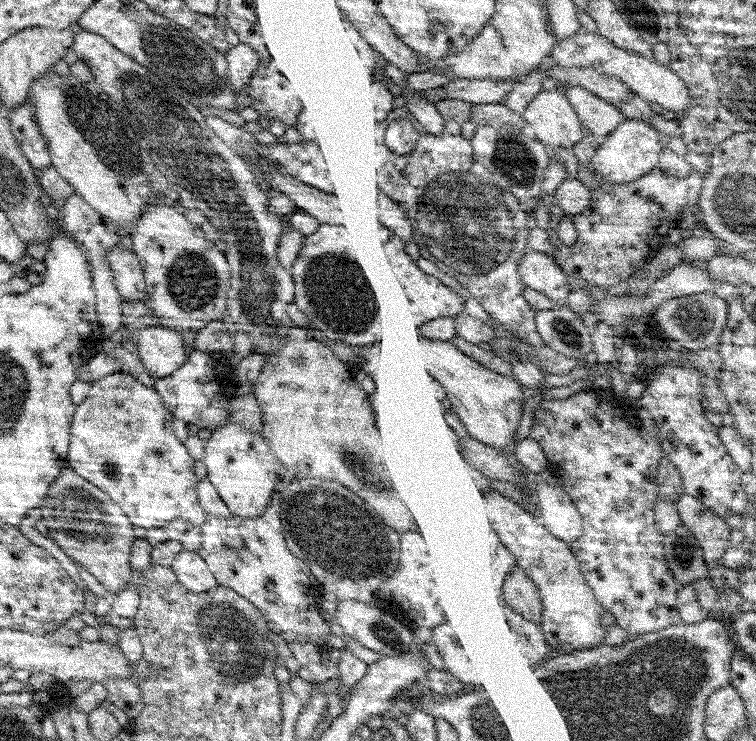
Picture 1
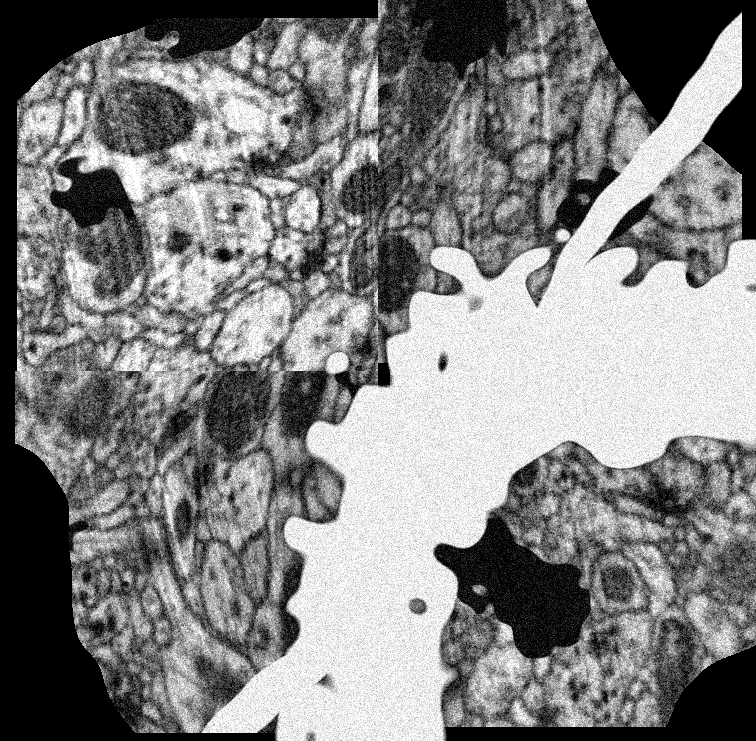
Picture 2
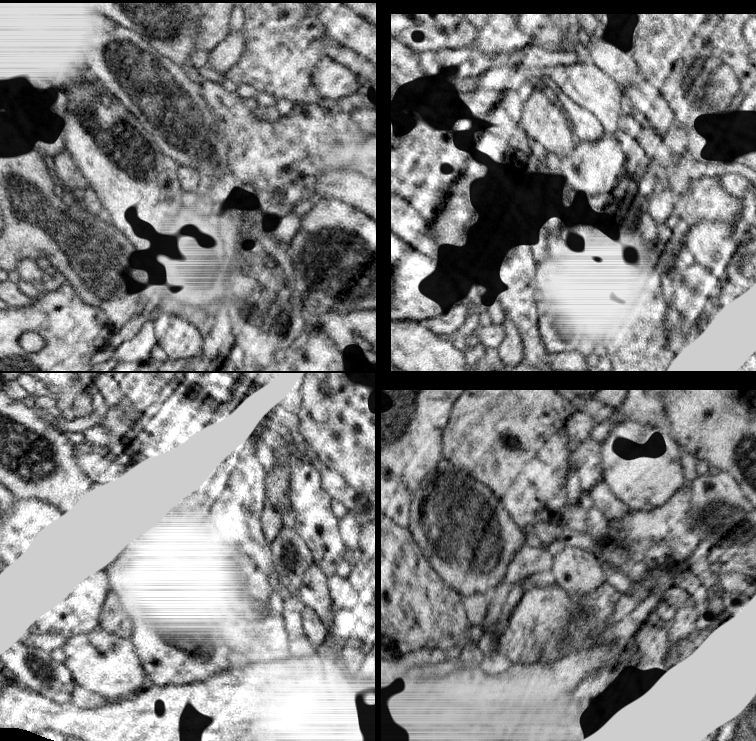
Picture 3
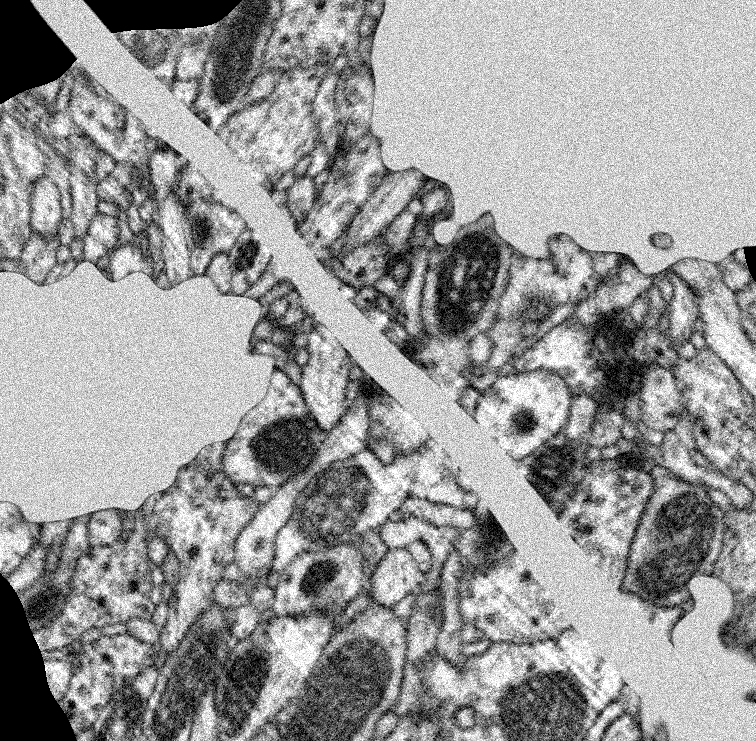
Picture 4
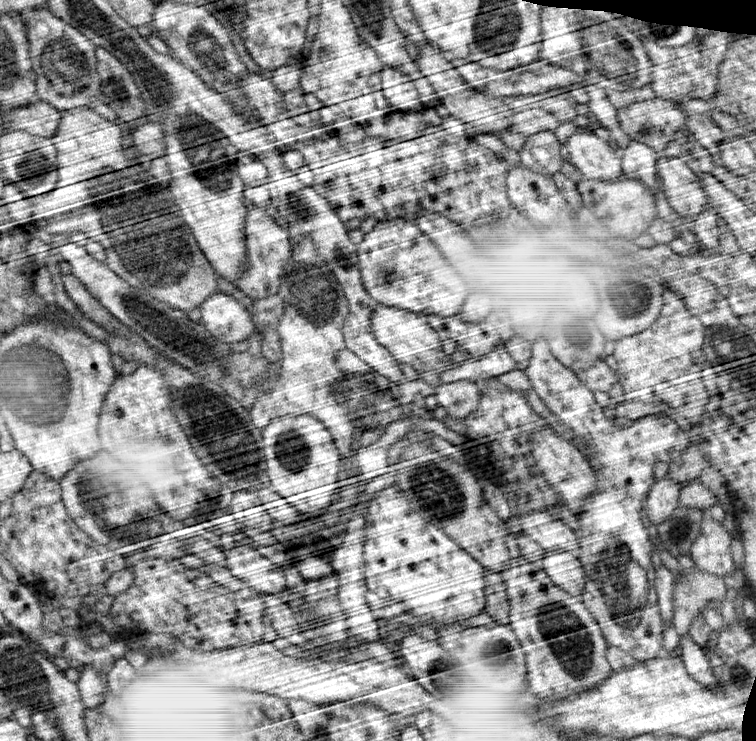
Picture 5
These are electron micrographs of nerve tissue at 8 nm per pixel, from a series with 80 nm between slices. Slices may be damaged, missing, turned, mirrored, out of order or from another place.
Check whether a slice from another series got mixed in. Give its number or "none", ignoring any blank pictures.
none

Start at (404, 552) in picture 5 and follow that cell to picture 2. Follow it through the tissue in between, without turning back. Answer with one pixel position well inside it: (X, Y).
(233, 500)

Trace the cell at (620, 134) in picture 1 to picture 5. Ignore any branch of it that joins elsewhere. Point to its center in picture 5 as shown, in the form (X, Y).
(627, 208)

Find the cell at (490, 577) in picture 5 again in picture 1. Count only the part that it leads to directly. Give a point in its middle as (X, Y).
(519, 589)

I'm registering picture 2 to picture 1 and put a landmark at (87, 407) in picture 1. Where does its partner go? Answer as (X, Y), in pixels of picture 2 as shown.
(214, 190)

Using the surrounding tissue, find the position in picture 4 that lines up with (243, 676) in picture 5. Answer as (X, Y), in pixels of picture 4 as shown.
(749, 349)

